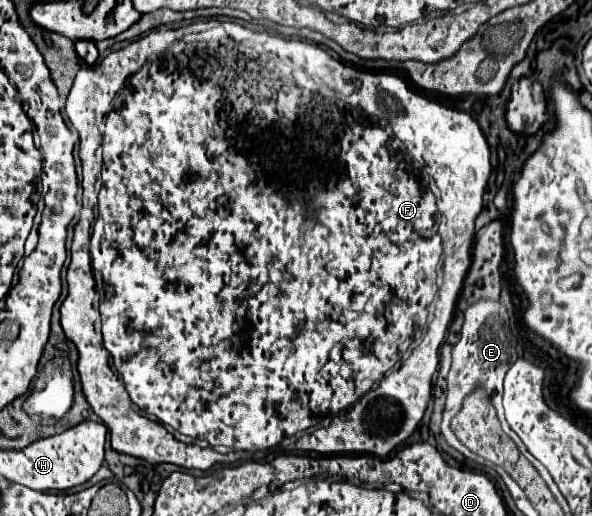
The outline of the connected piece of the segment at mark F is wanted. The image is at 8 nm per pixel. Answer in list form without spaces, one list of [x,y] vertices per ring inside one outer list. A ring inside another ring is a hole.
[[[212,19],[212,21],[192,23],[180,29],[152,31],[146,37],[132,41],[124,49],[110,53],[106,59],[102,59],[94,67],[80,69],[76,73],[70,95],[66,99],[66,115],[70,123],[76,127],[76,131],[80,133],[83,203],[80,221],[74,227],[74,239],[72,239],[72,249],[70,249],[72,261],[68,265],[68,275],[66,275],[68,297],[64,299],[60,307],[60,313],[62,313],[60,323],[62,323],[66,337],[74,341],[78,347],[78,353],[80,353],[78,371],[82,377],[82,389],[84,389],[84,395],[92,411],[110,429],[112,449],[144,459],[150,465],[174,463],[186,469],[206,471],[214,463],[234,463],[234,461],[246,459],[246,451],[274,447],[284,437],[292,437],[330,415],[334,417],[326,429],[317,429],[313,433],[302,435],[294,443],[294,449],[314,451],[320,455],[368,453],[376,457],[388,457],[416,431],[426,411],[428,399],[430,399],[432,375],[438,369],[438,349],[446,337],[448,325],[452,323],[456,301],[462,289],[462,281],[470,267],[474,221],[478,213],[482,211],[482,195],[484,195],[488,177],[492,172],[490,149],[488,149],[486,137],[480,131],[478,123],[468,113],[448,109],[422,95],[416,95],[396,75],[360,71],[350,65],[344,65],[332,59],[318,45],[312,45],[312,43],[296,38],[287,39],[269,31],[257,33],[248,27],[242,27],[242,24],[237,21]],[[406,149],[414,161],[424,163],[424,171],[428,173],[430,181],[434,181],[434,185],[418,183],[418,173],[410,165],[410,159],[406,157]],[[102,335],[104,335],[104,347],[112,353],[114,367],[122,373],[124,381],[114,371],[110,353],[102,347]],[[377,381],[380,383],[374,389],[374,393],[368,393],[366,397],[362,397]],[[130,399],[146,413],[156,415],[162,423],[174,427],[176,431],[184,435],[206,439],[212,447],[226,445],[230,449],[246,449],[246,451],[218,453],[212,447],[198,447],[198,445],[176,441],[162,427],[160,421],[152,421],[144,417],[142,411]]]

